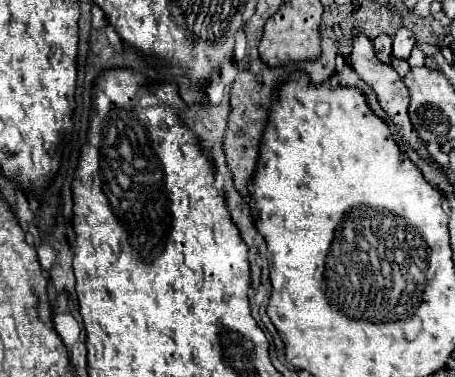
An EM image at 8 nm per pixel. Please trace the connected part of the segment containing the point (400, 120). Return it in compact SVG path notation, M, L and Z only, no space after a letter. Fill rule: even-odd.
M353 30L353 50L351 50L351 62L353 62L353 68L355 68L355 72L363 78L363 82L367 82L367 84L371 84L373 86L373 90L377 92L377 96L379 96L379 104L389 112L389 116L393 118L393 122L397 124L397 128L403 132L403 140L411 146L411 148L415 148L425 160L431 160L431 156L429 156L429 152L427 152L427 148L425 148L425 144L417 138L417 134L413 132L413 128L411 128L411 122L409 122L409 116L407 116L407 106L409 106L409 98L407 98L407 88L405 88L405 84L403 84L403 80L401 80L401 76L395 72L395 70L391 70L391 66L387 66L387 64L383 64L377 56L375 56L375 50L373 50L373 40L363 32L363 30Z

